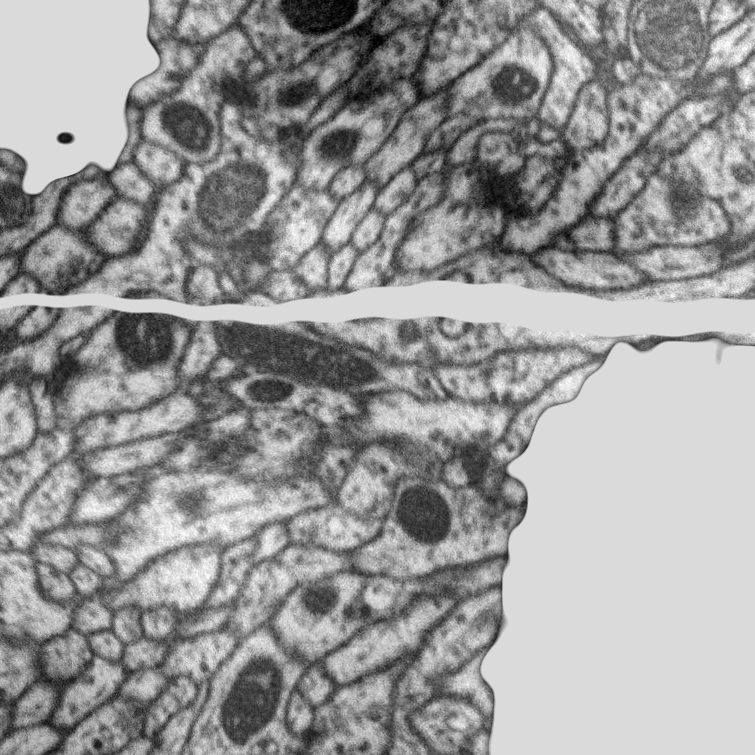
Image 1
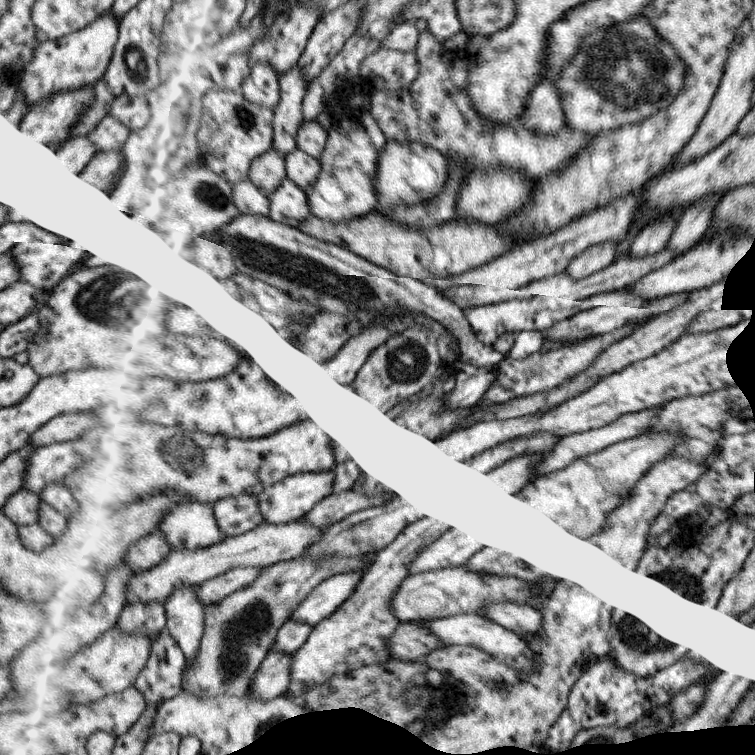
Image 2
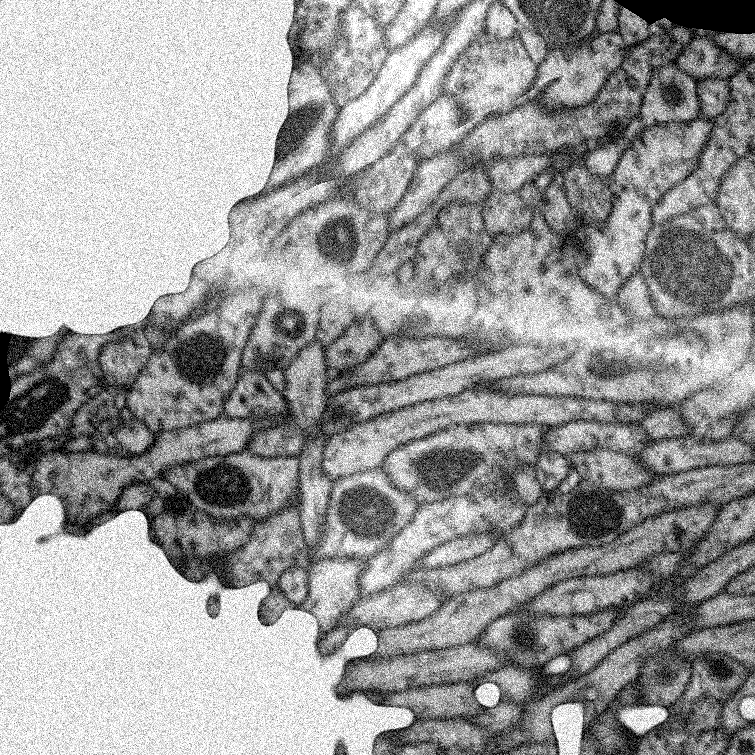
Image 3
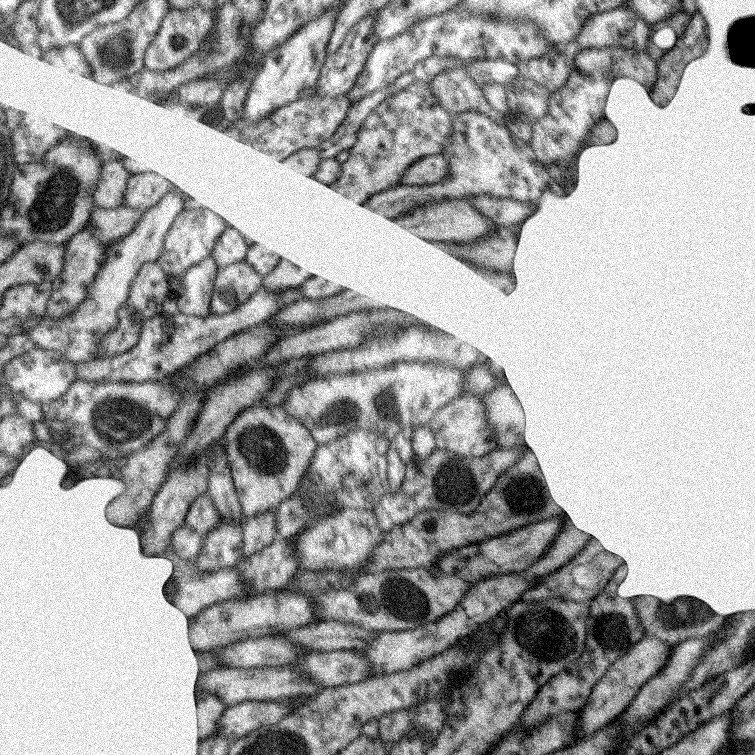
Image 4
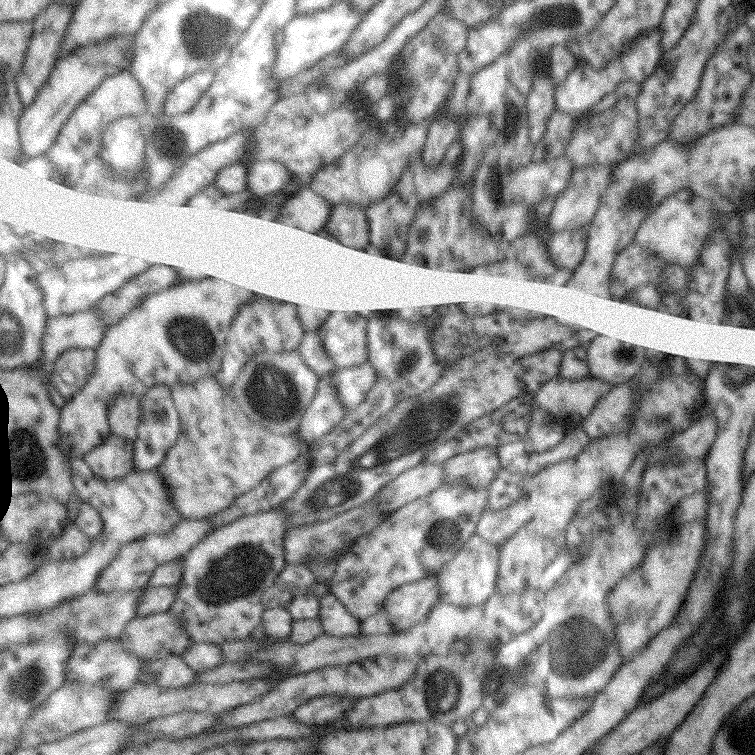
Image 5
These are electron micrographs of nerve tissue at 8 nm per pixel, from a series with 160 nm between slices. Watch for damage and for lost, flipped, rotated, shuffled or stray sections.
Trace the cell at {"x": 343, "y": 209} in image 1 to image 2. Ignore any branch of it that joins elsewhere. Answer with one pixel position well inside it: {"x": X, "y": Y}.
{"x": 287, "y": 118}

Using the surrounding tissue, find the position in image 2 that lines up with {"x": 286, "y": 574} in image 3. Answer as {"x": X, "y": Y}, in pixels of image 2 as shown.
{"x": 227, "y": 498}

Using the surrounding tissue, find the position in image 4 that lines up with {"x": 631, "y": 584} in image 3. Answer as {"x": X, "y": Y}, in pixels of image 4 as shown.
{"x": 507, "y": 552}

